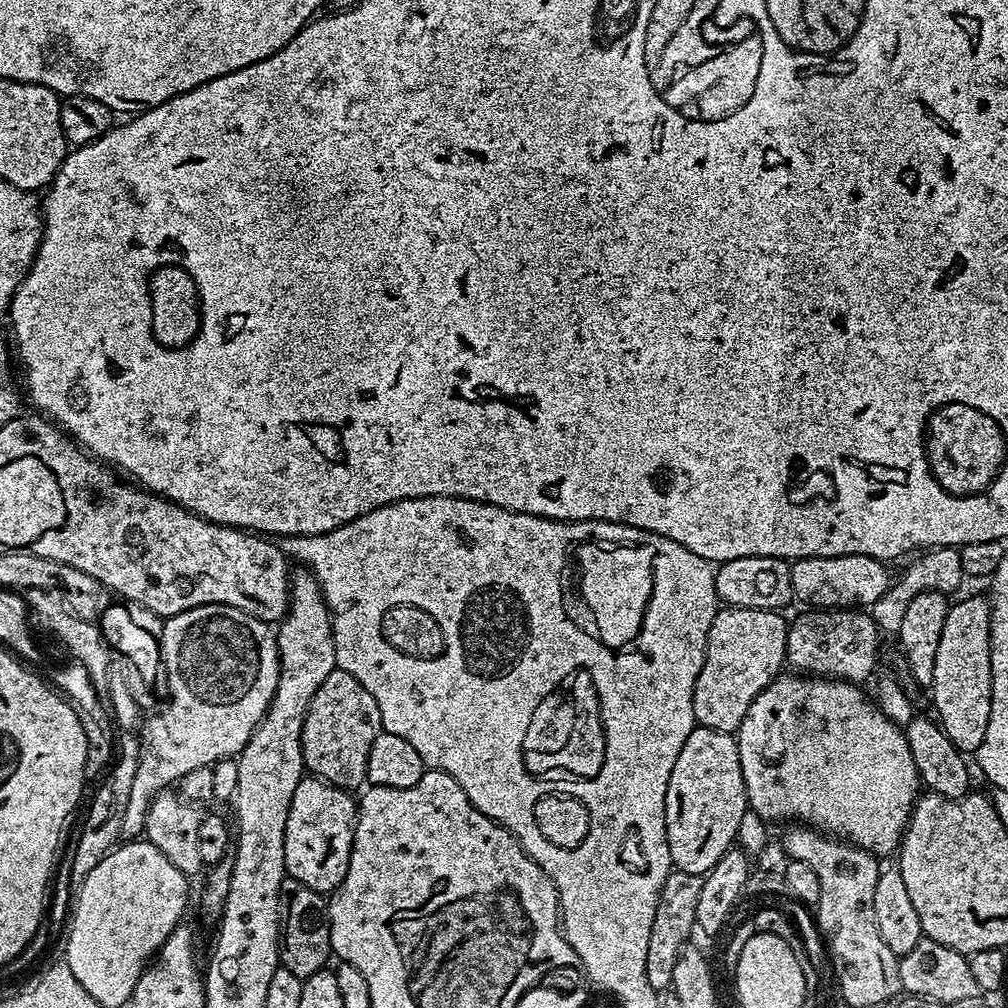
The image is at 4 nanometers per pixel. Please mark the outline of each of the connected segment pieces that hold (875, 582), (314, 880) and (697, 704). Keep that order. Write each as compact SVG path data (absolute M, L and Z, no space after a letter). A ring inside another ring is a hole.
M805 556L792 564L792 595L797 601L805 600L805 605L816 610L856 610L861 606L871 606L886 594L890 587L889 565L869 556Z
M305 778L298 782L298 790L294 790L294 798L290 798L290 814L286 818L284 835L284 871L291 879L302 882L315 892L331 894L336 891L342 878L346 878L358 815L358 804L354 796L352 800L352 796L351 791L319 778Z
M721 607L706 642L706 658L694 686L694 714L701 728L735 733L750 702L771 680L781 675L788 655L789 621L767 608Z

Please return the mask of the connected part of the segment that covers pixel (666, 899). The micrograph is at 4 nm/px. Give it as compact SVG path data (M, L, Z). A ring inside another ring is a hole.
M673 870L669 872L666 882L660 888L660 901L654 914L654 926L650 930L650 946L646 950L646 976L652 988L671 989L674 964L678 962L681 952L689 943L688 935L697 927L695 911L698 910L702 886L701 877Z

